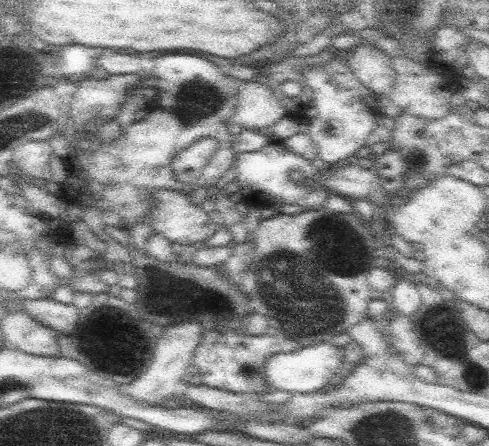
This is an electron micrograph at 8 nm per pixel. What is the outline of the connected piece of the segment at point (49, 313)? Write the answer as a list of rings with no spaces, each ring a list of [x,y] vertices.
[[[50,295],[44,299],[24,299],[21,305],[26,313],[42,325],[47,325],[63,335],[72,335],[75,332],[80,309],[72,303],[60,303]]]

